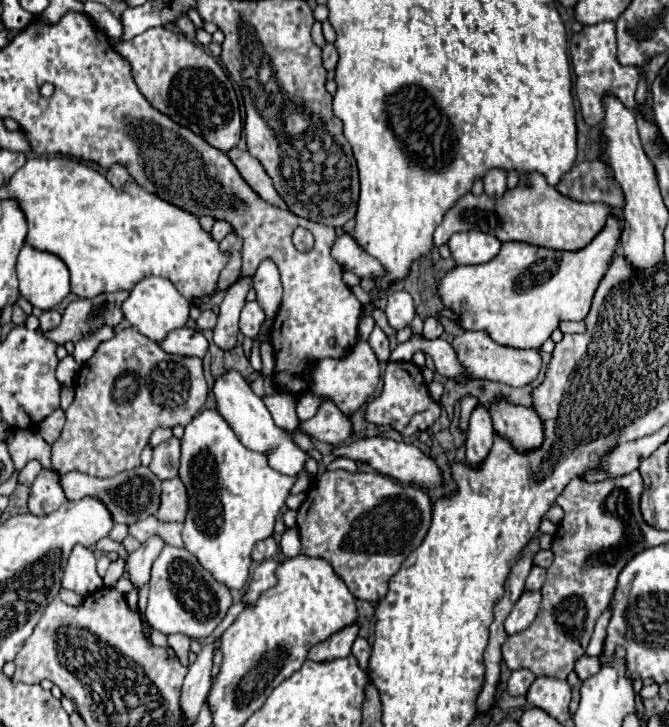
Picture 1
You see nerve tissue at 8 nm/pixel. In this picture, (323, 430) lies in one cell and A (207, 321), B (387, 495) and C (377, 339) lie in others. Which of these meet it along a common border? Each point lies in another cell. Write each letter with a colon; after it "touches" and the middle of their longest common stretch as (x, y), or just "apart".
A: apart
B: apart
C: apart

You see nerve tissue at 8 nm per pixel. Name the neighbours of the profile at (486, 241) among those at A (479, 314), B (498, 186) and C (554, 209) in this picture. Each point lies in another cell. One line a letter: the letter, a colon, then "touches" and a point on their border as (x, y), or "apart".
A: touches (480, 263)
B: apart
C: touches (476, 230)

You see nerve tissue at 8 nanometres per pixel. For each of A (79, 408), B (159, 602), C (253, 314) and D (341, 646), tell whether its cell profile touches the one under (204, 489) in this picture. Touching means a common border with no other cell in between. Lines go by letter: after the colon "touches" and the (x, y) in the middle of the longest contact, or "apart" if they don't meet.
A: touches (194, 417)
B: touches (207, 570)
C: apart
D: apart

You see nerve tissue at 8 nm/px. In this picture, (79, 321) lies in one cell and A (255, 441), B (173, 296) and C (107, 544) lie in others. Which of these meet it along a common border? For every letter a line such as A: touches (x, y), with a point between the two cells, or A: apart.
A: apart
B: touches (122, 305)
C: apart

